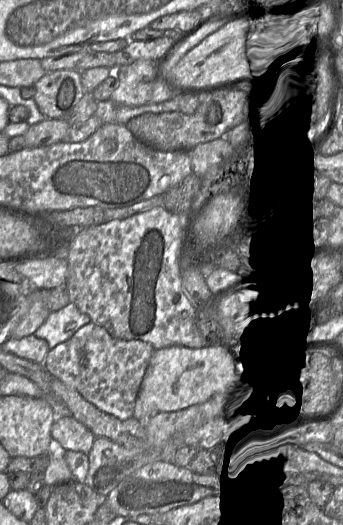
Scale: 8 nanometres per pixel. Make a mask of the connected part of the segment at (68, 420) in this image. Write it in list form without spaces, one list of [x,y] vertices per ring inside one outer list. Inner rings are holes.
[[[71,415],[57,416],[51,429],[54,443],[65,450],[83,452],[88,455],[96,436],[84,424]]]

